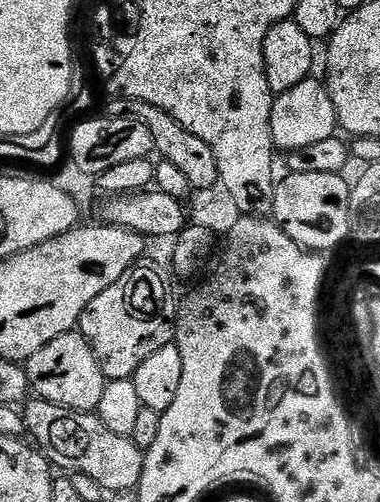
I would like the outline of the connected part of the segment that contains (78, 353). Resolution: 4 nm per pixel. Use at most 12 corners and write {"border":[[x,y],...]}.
{"border":[[77,330],[24,368],[37,398],[97,412],[108,380]]}

